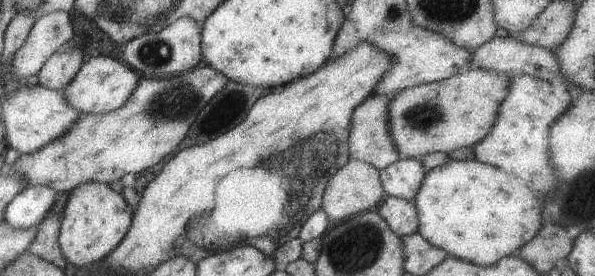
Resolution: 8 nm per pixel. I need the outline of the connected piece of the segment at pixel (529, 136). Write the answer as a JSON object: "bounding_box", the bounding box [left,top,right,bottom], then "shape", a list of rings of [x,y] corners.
{"bounding_box":[472,73,574,194],"shape":[[[523,73],[509,74],[509,78],[507,96],[500,104],[488,136],[472,146],[474,158],[502,168],[506,173],[517,174],[539,194],[551,194],[555,190],[557,176],[549,162],[548,128],[564,114],[574,94],[561,79],[549,82]]]}

